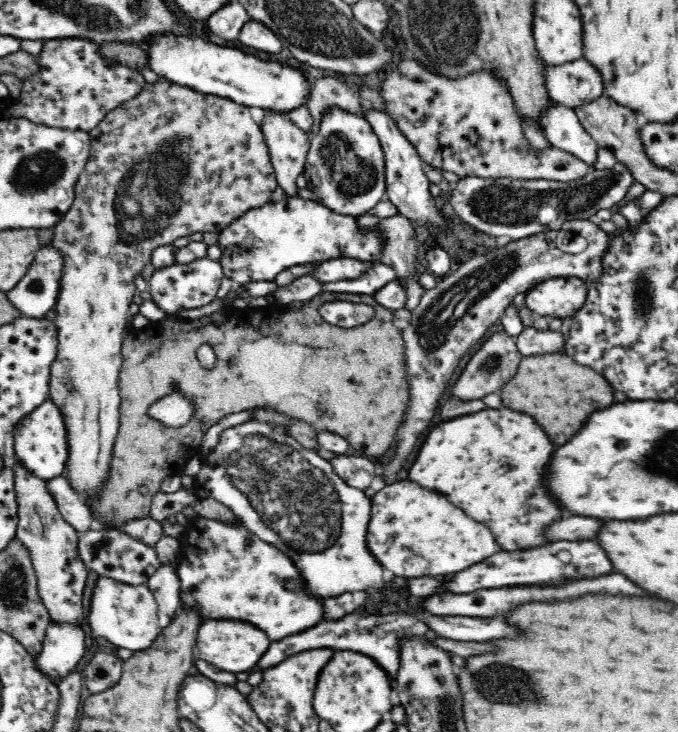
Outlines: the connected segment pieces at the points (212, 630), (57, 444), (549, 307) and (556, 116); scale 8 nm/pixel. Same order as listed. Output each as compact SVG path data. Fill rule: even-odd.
M210 620L200 626L198 640L196 640L196 648L202 660L214 664L214 667L222 671L234 674L246 673L250 668L254 668L256 662L266 652L268 644L270 640L262 630L254 628L252 624L238 622L238 620Z
M48 398L18 423L14 434L16 460L26 465L26 469L30 469L40 479L48 481L64 475L68 460L68 435L64 416L56 403Z
M578 277L549 278L525 293L525 304L537 316L565 319L574 316L587 298L587 284Z
M552 100L546 112L542 112L540 122L549 144L578 157L591 168L596 165L598 143L584 128L574 110Z

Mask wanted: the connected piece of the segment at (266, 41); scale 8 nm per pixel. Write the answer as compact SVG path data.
M249 19L240 30L238 40L250 48L269 52L270 54L279 54L284 49L285 43L279 39L265 24L257 20Z

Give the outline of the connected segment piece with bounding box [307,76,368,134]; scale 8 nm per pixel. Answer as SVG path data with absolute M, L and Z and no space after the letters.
M336 77L318 78L314 80L314 87L307 102L308 110L313 118L311 128L313 134L319 131L323 109L332 106L362 117L366 116L364 108L368 107L359 95L359 88L353 84L348 85L346 81Z

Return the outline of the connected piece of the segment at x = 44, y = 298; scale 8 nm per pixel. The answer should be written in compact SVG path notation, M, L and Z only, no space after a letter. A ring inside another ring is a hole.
M51 243L41 246L36 252L28 272L13 290L5 293L10 303L22 312L22 316L44 317L56 306L65 262Z

